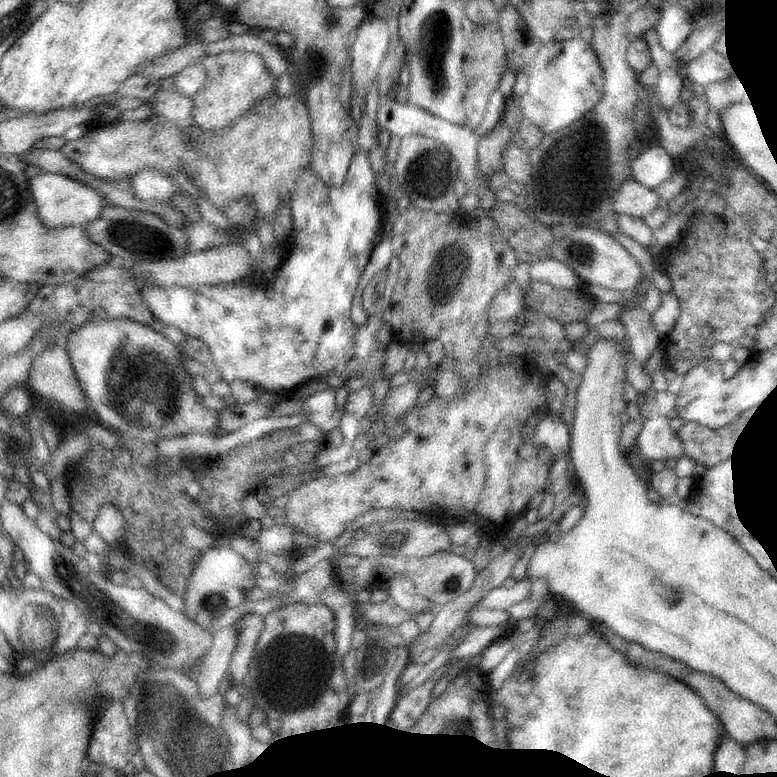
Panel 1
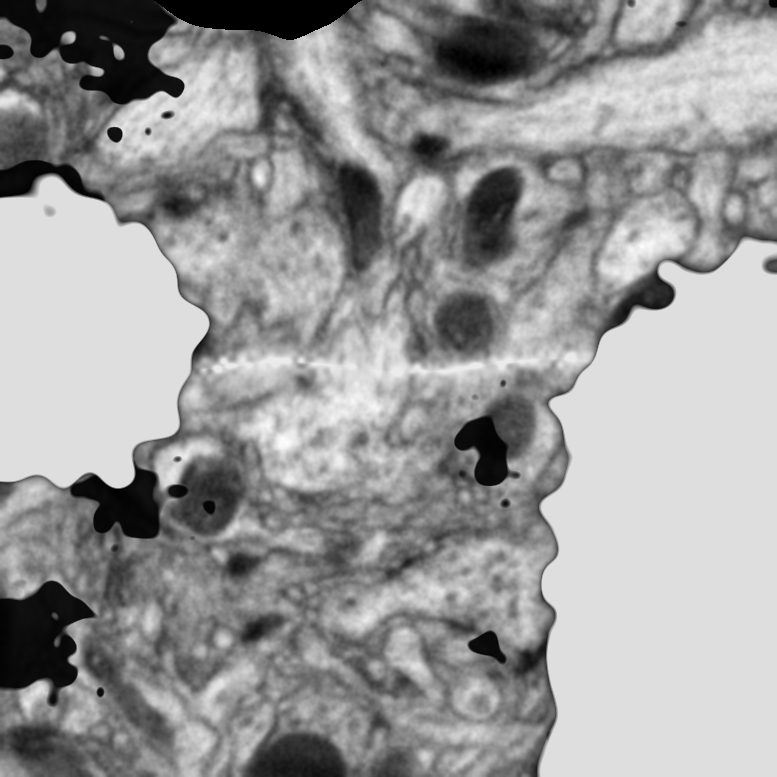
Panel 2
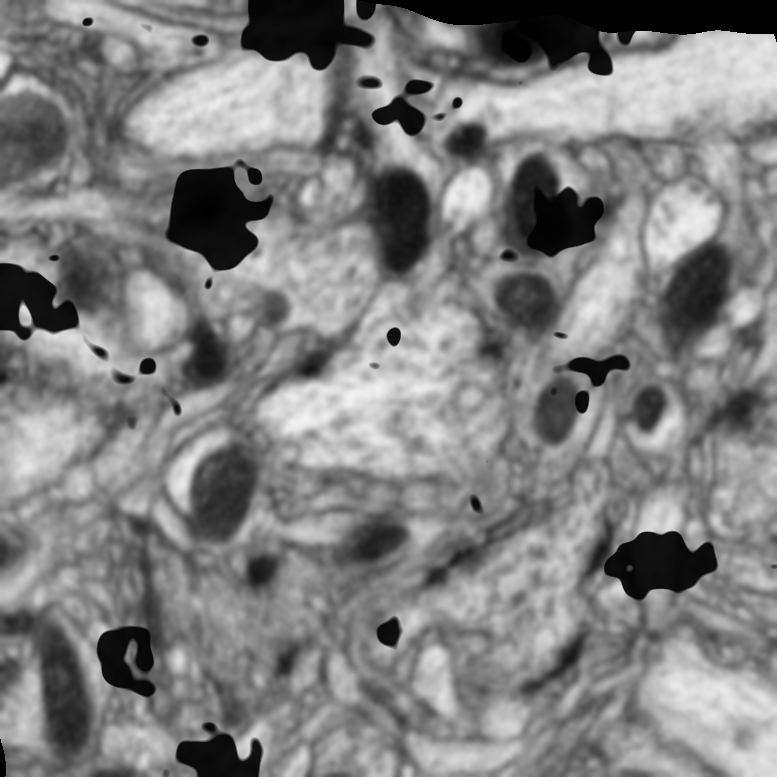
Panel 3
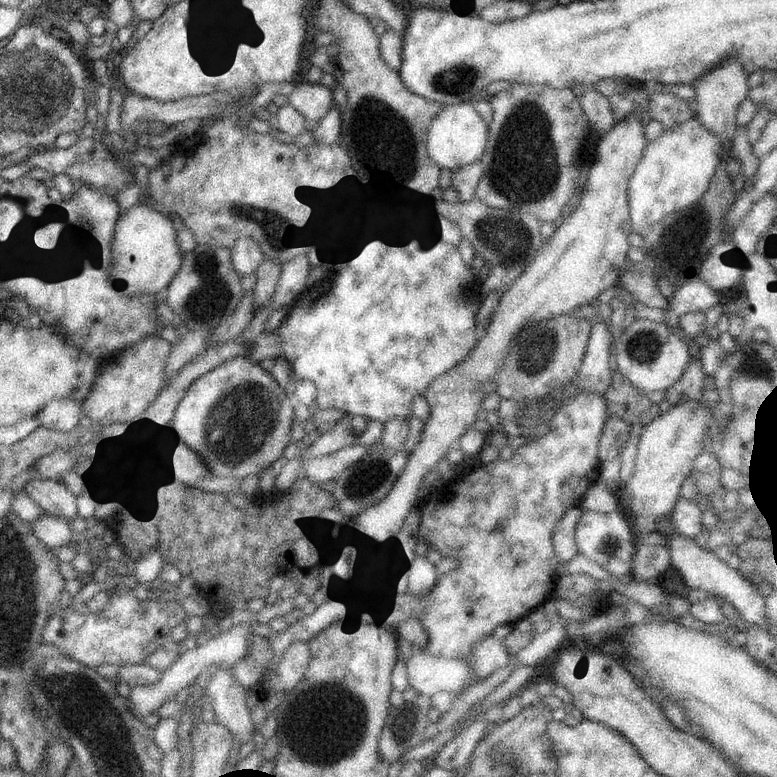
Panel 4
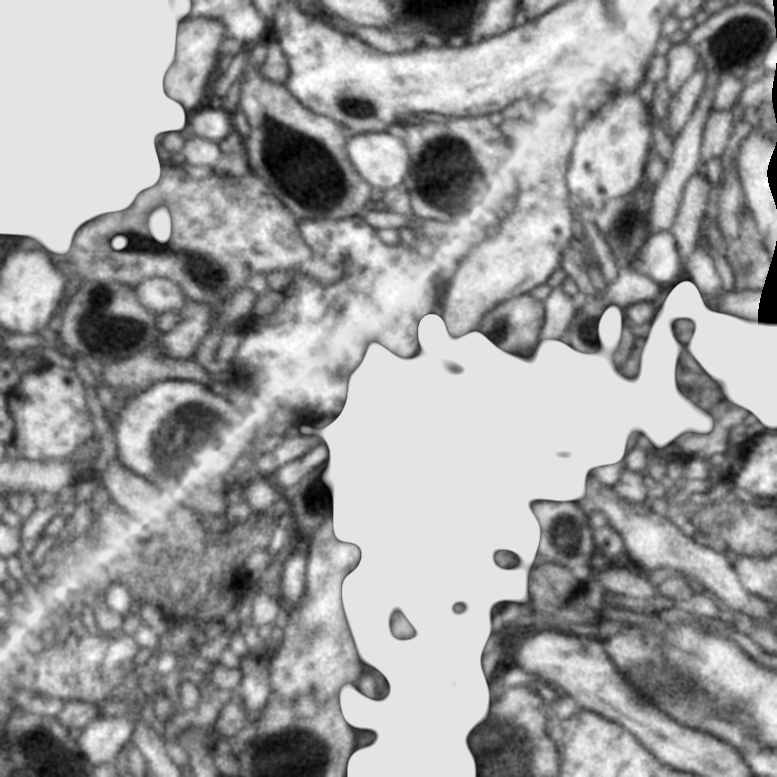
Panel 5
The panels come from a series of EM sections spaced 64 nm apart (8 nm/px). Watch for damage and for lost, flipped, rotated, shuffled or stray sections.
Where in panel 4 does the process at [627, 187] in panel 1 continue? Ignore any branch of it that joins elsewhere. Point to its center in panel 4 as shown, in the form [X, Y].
[694, 296]

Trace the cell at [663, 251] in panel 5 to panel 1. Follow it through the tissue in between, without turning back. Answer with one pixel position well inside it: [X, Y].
[655, 166]

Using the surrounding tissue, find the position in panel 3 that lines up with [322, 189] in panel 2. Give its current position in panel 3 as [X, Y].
[368, 203]

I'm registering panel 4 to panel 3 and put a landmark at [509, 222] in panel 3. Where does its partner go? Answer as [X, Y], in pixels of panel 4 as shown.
[497, 163]

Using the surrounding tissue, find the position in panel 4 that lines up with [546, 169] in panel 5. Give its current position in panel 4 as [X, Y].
[608, 175]

